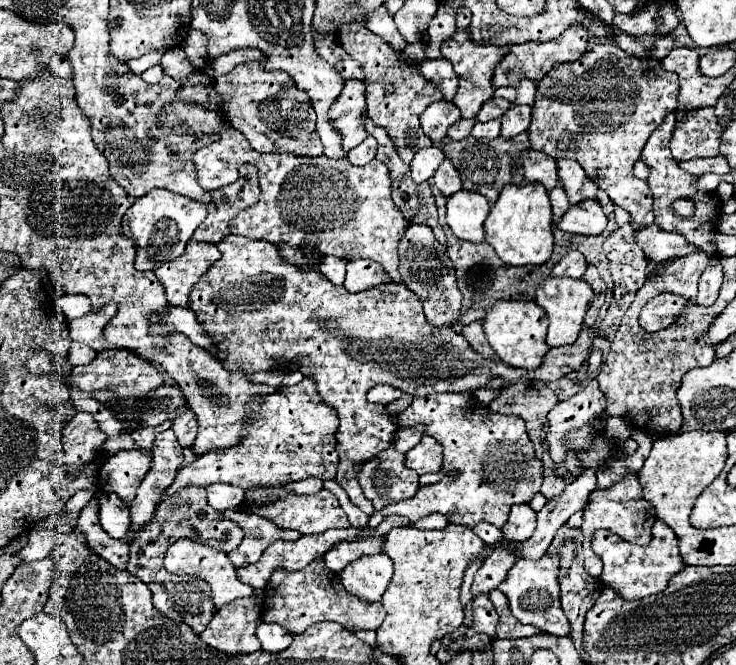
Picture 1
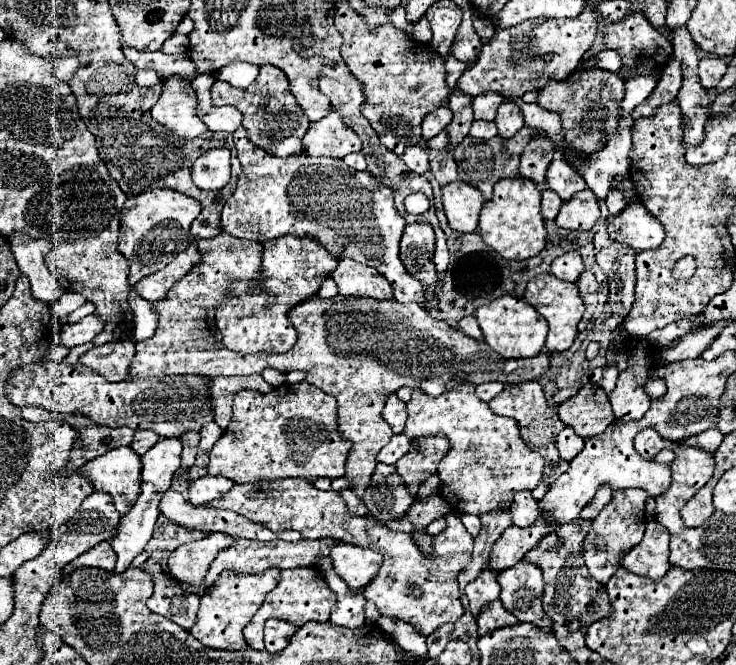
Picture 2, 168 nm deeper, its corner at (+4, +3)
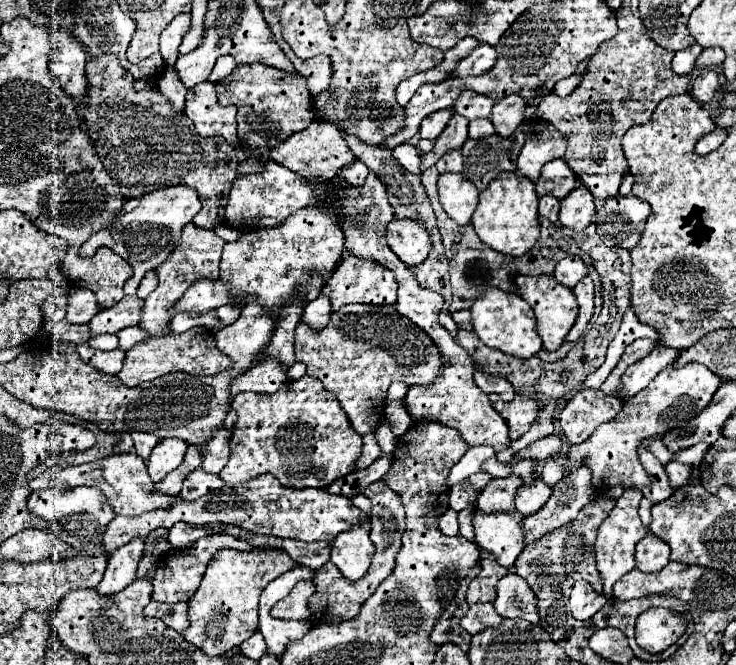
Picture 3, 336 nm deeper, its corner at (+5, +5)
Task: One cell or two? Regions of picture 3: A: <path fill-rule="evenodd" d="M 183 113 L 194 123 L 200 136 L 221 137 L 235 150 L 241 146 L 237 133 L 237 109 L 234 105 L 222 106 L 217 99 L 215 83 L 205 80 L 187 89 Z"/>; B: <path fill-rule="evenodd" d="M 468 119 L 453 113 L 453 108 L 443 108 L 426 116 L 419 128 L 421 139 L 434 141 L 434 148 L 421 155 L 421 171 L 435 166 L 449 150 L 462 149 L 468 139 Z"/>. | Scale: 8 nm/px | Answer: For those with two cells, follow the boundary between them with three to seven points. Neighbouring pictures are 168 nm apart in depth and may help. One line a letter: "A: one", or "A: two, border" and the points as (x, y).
A: one
B: two, border (453, 113), (448, 123), (435, 138), (435, 141)

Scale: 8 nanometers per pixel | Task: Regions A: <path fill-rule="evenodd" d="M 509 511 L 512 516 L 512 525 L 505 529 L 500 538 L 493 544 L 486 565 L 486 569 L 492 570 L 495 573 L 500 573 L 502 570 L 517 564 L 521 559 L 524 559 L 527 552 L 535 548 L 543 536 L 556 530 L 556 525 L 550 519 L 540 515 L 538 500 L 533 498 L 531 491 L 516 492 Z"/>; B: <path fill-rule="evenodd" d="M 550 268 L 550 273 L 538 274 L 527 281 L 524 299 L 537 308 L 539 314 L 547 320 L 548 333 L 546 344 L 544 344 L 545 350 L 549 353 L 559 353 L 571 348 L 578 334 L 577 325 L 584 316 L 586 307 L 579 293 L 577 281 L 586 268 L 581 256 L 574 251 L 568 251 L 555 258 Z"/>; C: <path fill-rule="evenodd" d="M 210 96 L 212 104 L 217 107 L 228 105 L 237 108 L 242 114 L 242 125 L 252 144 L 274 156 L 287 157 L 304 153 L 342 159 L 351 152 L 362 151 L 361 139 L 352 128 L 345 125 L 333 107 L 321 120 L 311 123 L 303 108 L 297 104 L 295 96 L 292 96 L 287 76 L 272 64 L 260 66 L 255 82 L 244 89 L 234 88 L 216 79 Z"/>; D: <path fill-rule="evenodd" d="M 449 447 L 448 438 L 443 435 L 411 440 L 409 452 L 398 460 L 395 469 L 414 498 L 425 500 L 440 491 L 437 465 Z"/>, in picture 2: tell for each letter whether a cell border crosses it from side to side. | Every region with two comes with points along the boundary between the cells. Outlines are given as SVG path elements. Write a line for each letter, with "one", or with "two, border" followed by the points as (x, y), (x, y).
A: two, border (539, 514), (526, 527), (512, 525)
B: two, border (550, 273), (564, 281), (576, 283)
C: two, border (310, 122), (302, 138), (305, 152)
D: two, border (435, 474), (433, 473), (418, 486), (415, 494), (416, 497)

